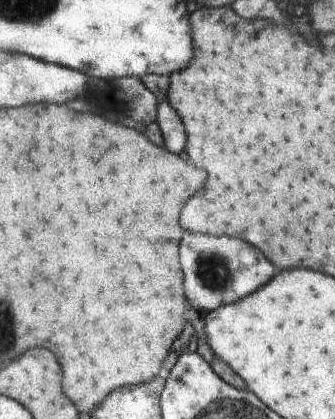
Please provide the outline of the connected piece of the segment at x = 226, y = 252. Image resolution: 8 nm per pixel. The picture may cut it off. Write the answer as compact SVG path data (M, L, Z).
M190 234L182 240L182 268L186 268L186 296L190 296L190 307L195 310L204 307L213 311L235 304L265 287L275 276L274 266L252 244L238 238L206 234Z

